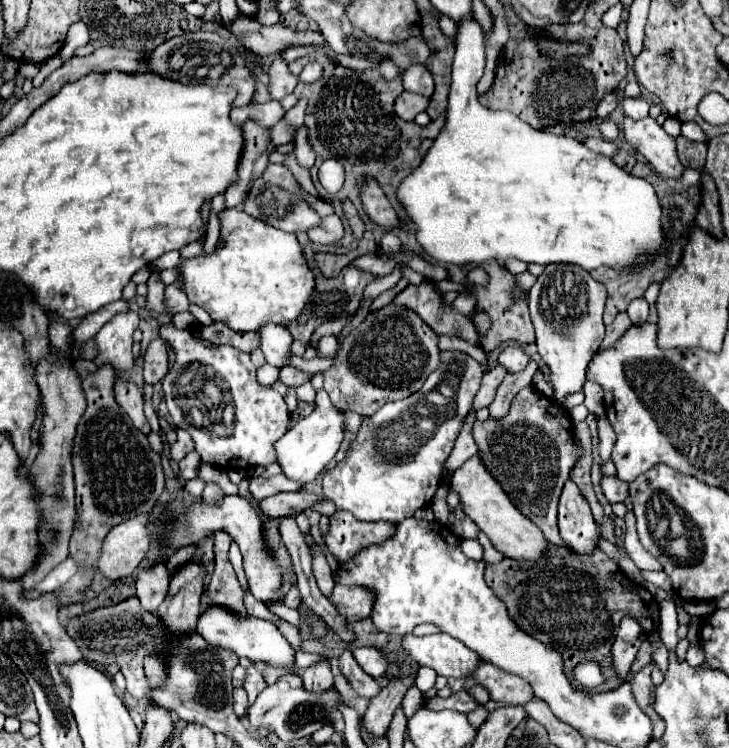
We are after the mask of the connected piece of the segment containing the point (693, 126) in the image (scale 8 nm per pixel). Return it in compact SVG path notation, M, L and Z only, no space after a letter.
M682 122L682 136L688 140L704 142L704 132L696 122Z

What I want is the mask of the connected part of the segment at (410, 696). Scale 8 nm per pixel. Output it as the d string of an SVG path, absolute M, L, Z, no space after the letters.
M412 686L412 688L406 692L404 700L402 700L404 714L410 718L410 716L414 714L414 708L420 708L422 704L424 704L424 700L422 700L422 692L420 692L416 686Z

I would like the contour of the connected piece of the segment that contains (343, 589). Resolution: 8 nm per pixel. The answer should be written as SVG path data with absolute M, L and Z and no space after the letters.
M342 584L334 586L328 600L344 618L354 618L354 616L368 618L374 604L374 596L368 590L358 586L342 586Z

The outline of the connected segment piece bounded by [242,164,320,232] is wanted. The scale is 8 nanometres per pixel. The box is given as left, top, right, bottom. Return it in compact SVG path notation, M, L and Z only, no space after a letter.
M270 164L266 172L260 176L260 180L254 180L254 184L250 186L250 192L246 194L246 204L242 204L242 210L284 232L298 232L298 230L306 232L308 228L320 222L320 216L298 194L294 176L282 164Z

